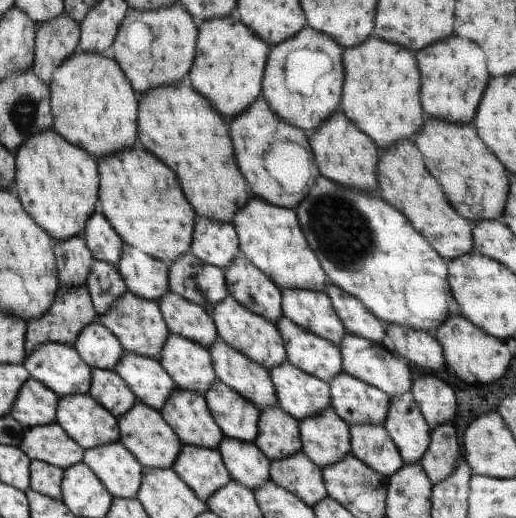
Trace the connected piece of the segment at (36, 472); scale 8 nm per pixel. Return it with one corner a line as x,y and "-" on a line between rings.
36,459
29,462
30,490
57,501
62,499
60,490
62,475
63,470
60,467
53,467

